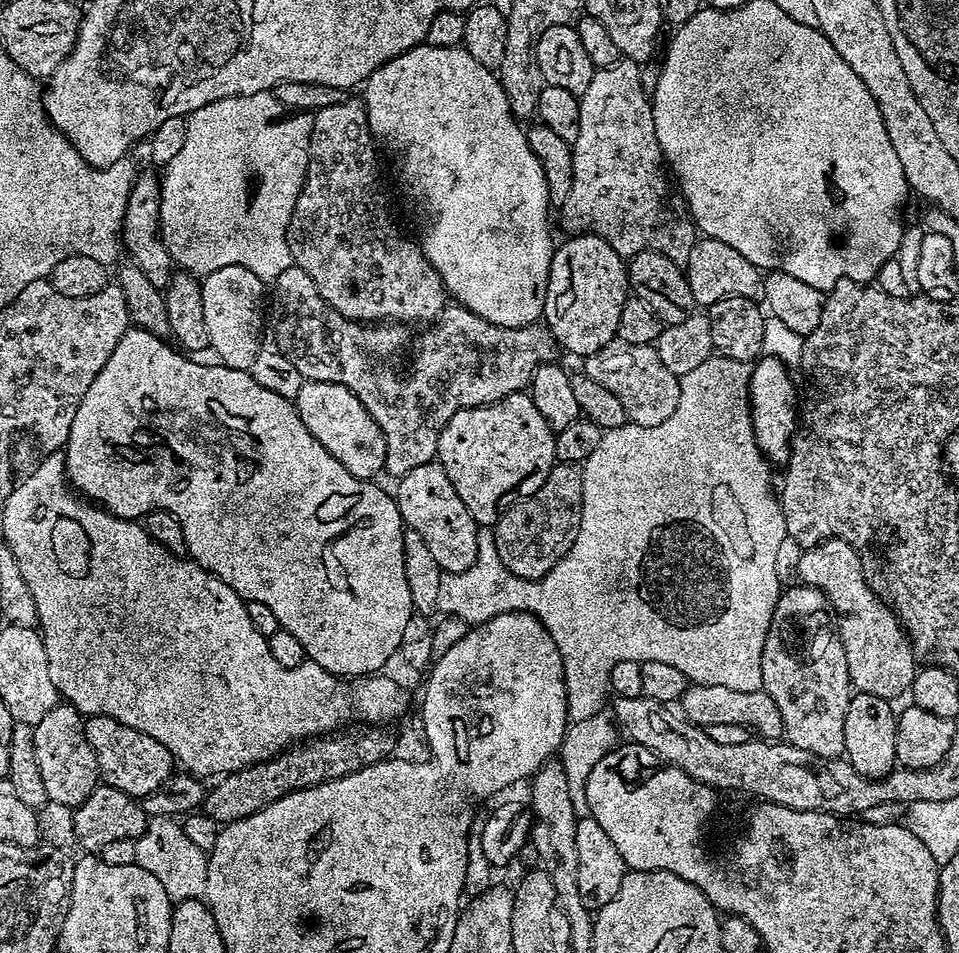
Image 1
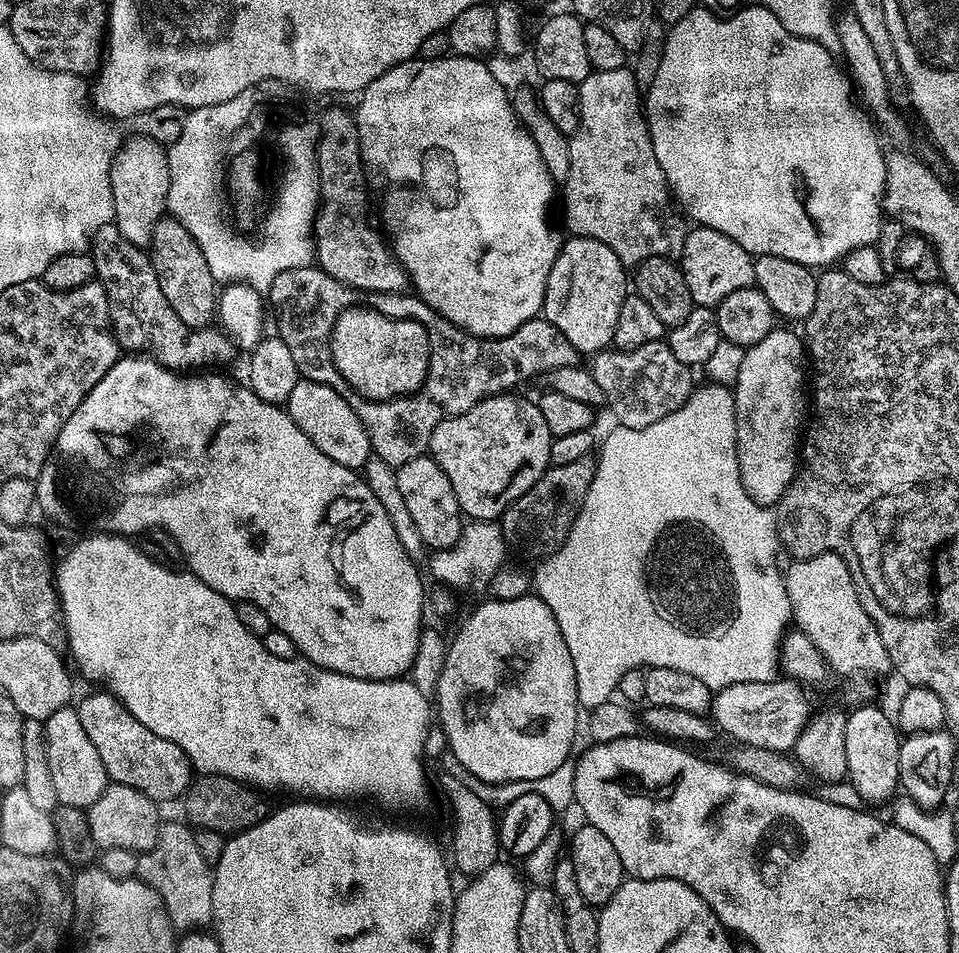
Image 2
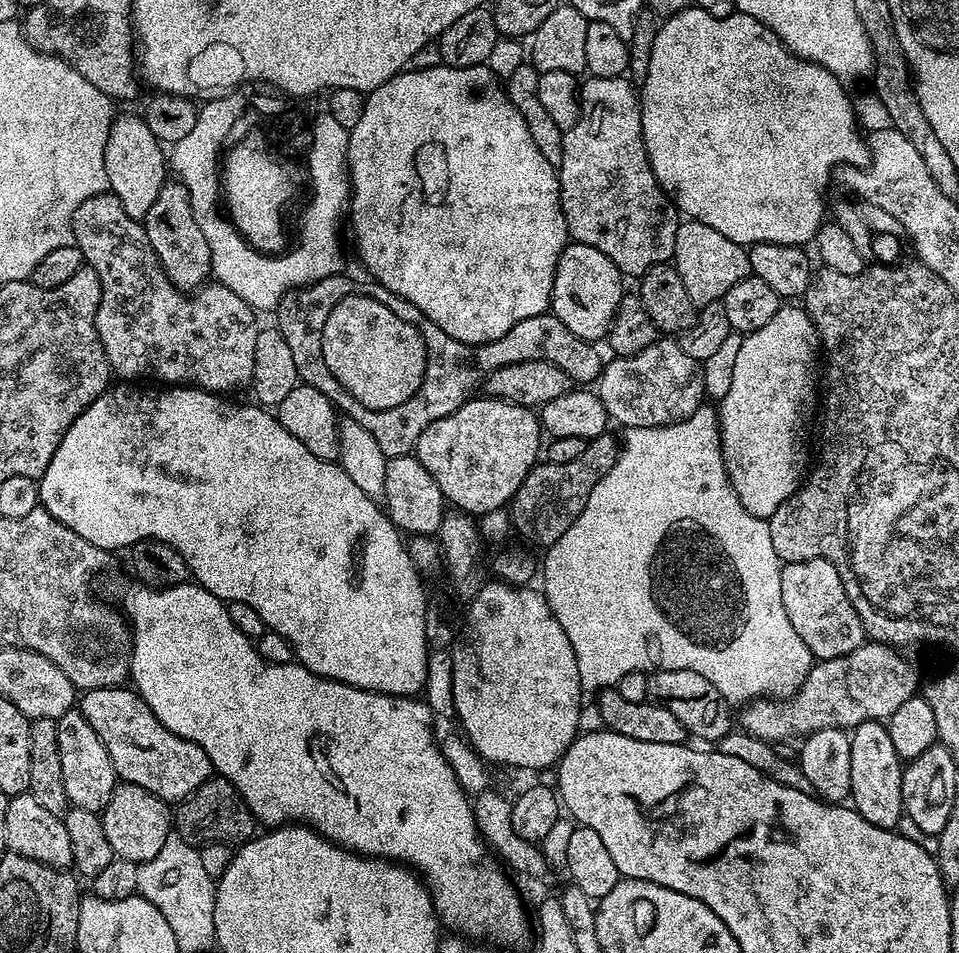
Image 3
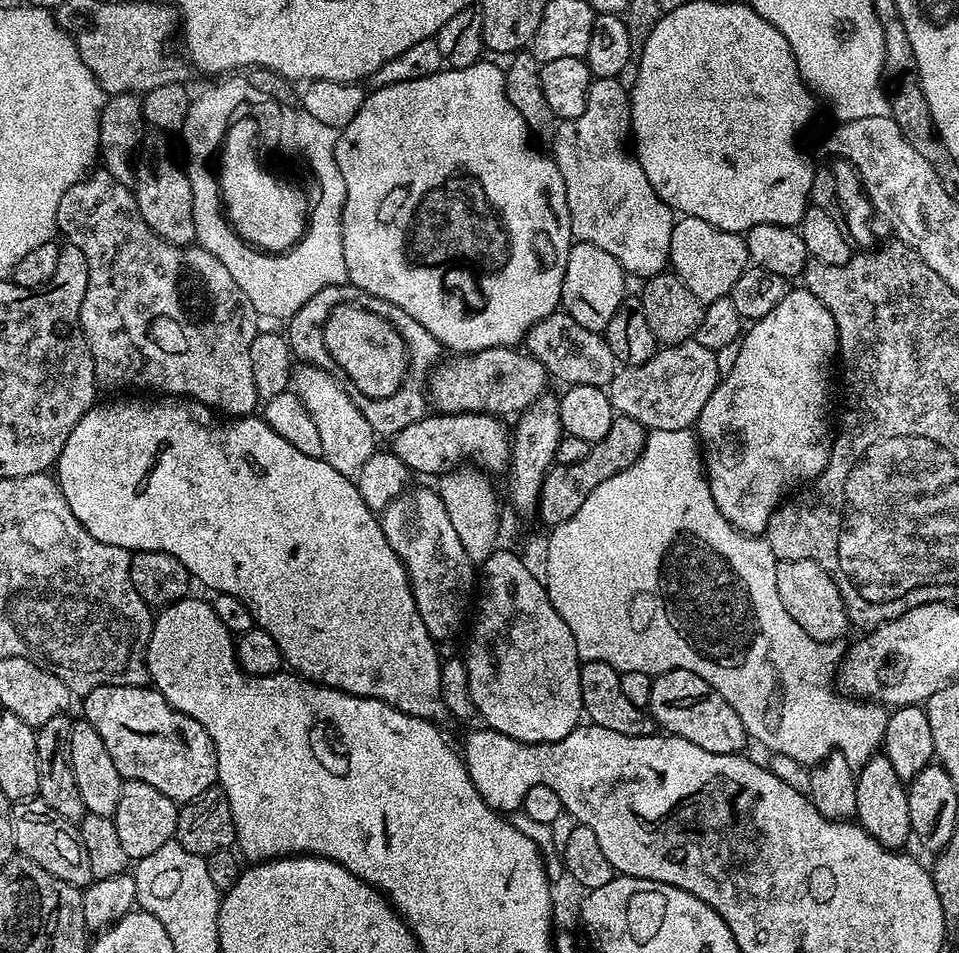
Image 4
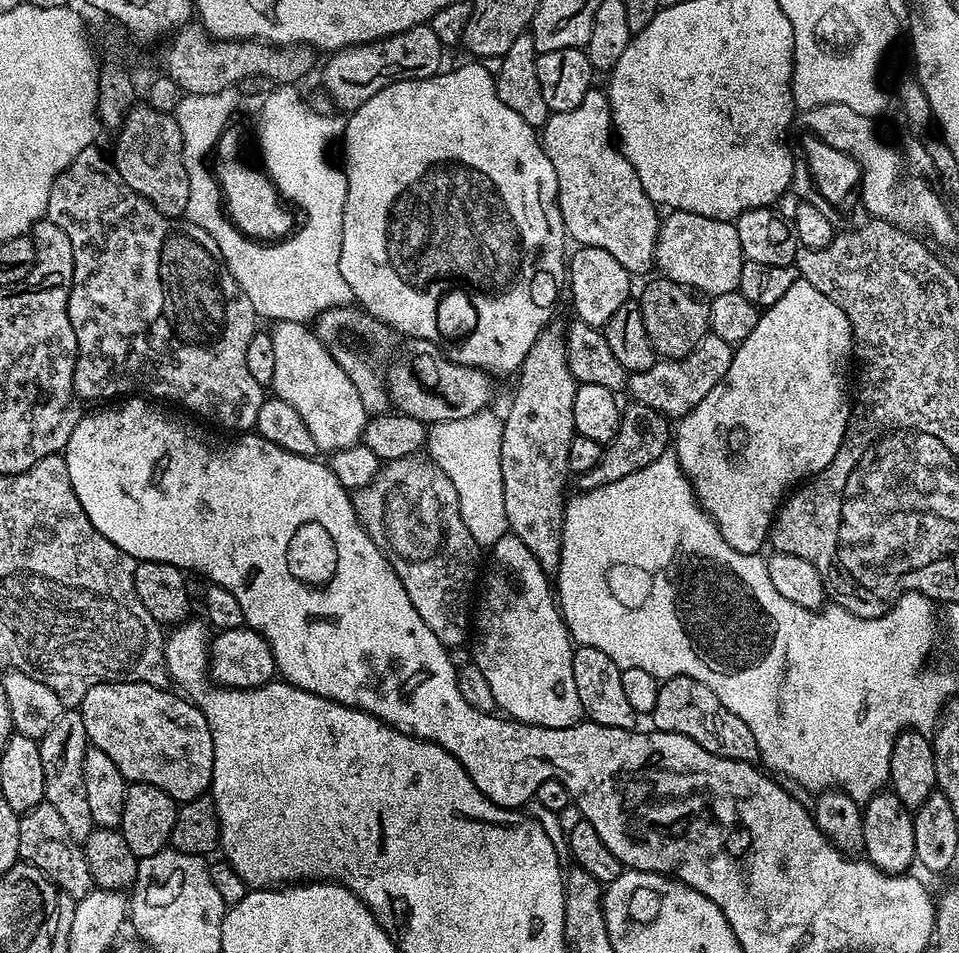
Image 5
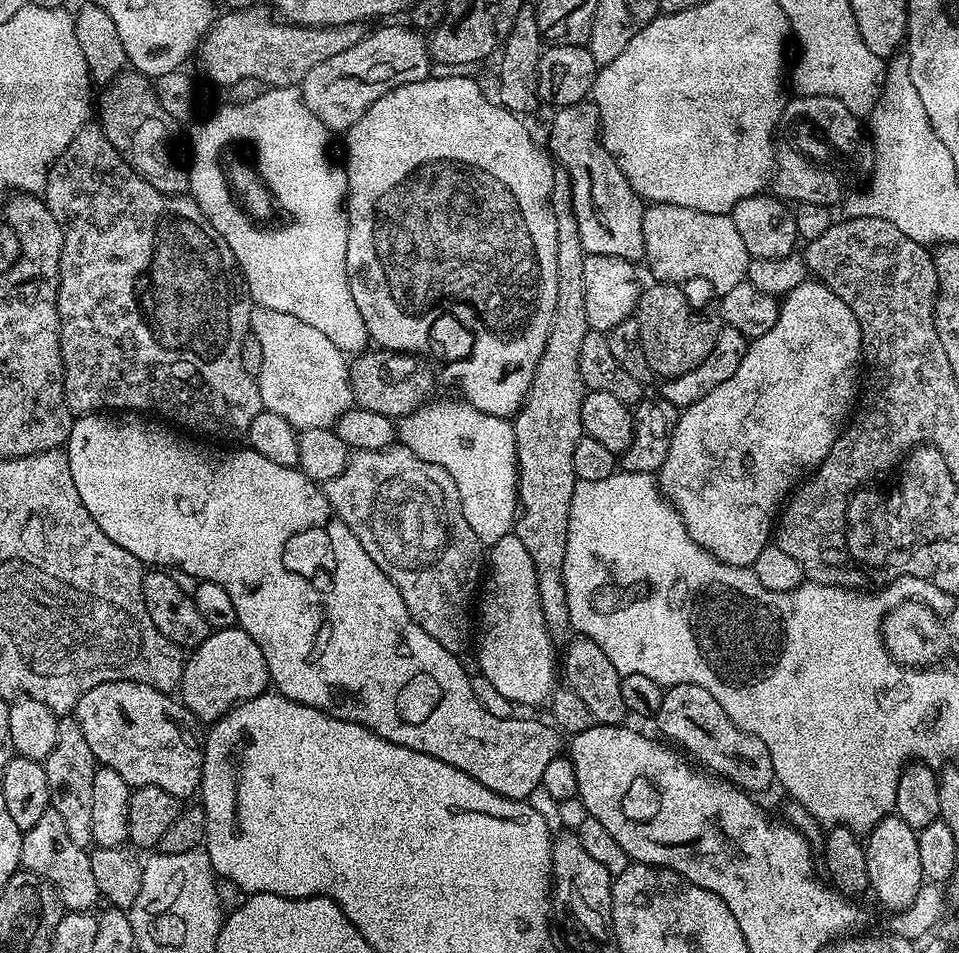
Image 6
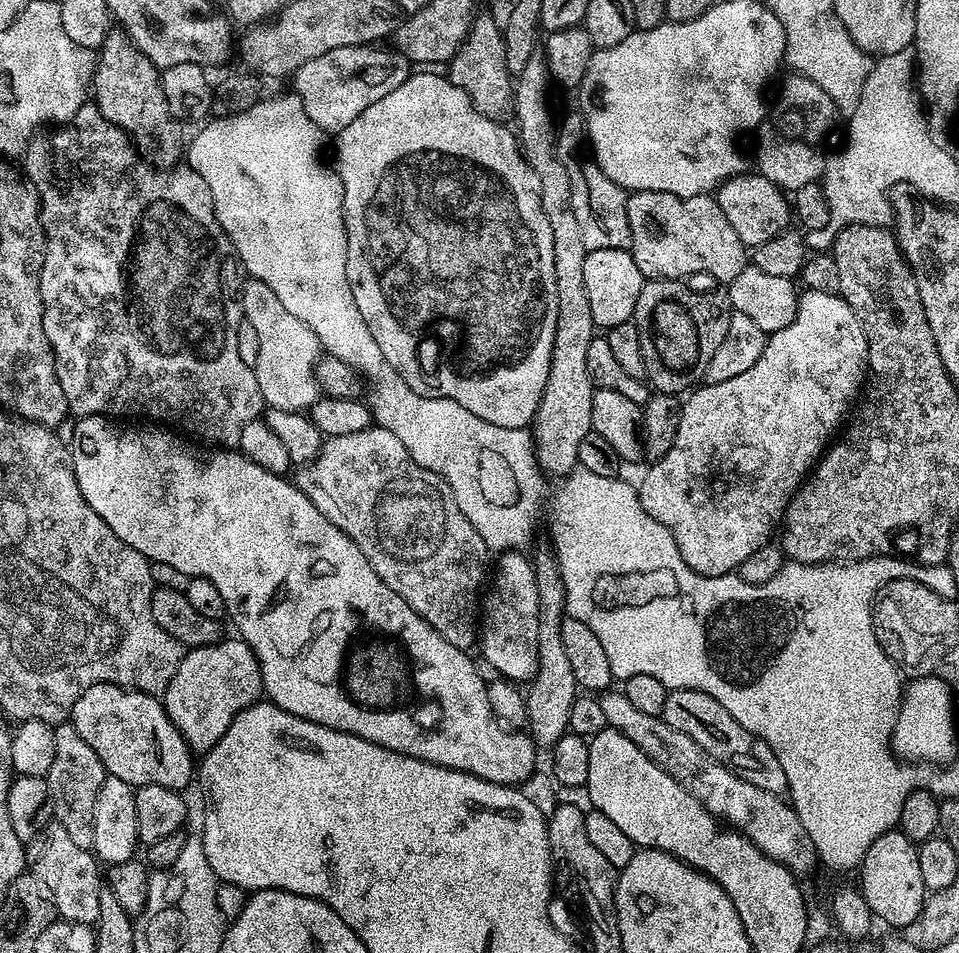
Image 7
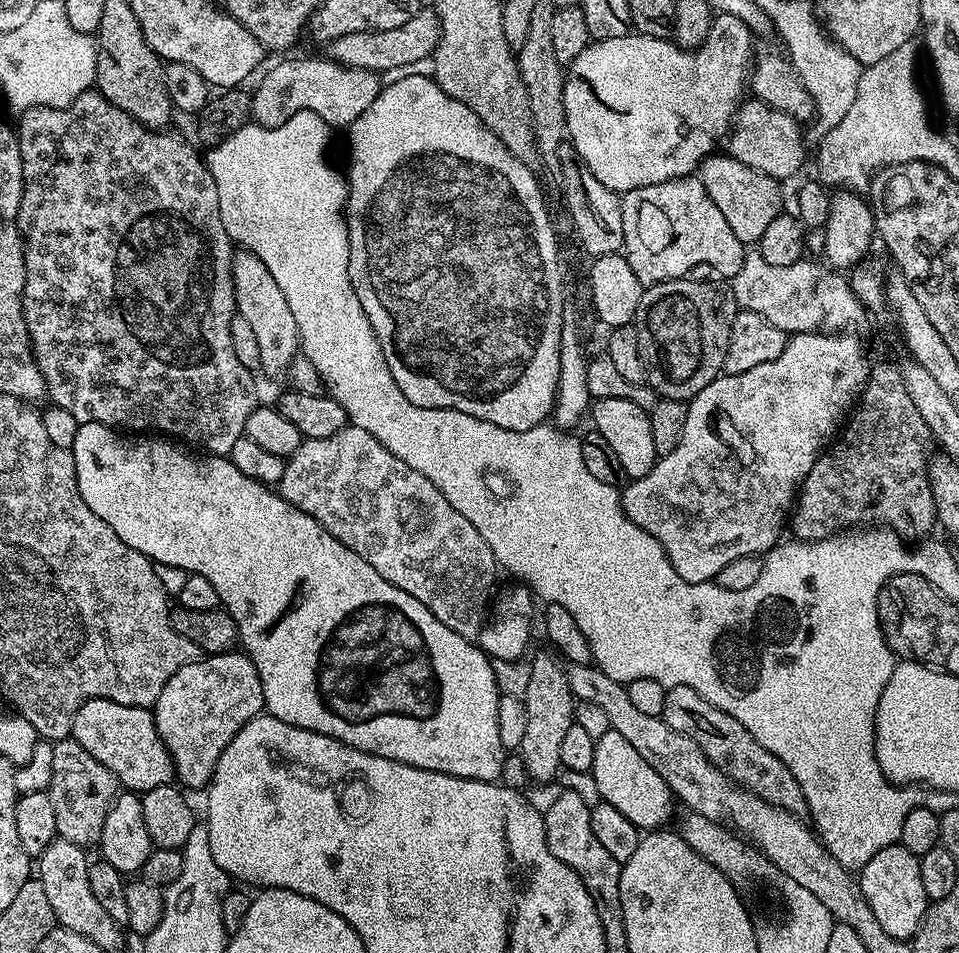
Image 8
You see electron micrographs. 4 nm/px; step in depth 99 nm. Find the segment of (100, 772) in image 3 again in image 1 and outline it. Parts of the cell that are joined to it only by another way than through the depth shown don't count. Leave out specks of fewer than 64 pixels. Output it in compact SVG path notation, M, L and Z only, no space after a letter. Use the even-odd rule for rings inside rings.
M61 702L42 718L42 722L34 725L34 754L38 754L38 771L42 774L48 799L62 802L62 806L70 806L73 810L86 802L101 783L94 750L90 750L90 742L86 742L84 722L85 717L75 706Z

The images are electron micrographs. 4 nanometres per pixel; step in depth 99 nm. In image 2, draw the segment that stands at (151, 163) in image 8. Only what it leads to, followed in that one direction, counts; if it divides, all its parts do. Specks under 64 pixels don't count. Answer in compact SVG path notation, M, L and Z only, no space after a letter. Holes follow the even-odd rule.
M115 223L96 231L90 255L96 267L96 279L104 285L108 295L112 332L125 353L150 354L164 368L183 373L231 362L234 345L229 336L212 326L203 330L186 327L182 318L170 310L170 302L166 302L162 286L158 286L151 255L134 246L134 242L128 242Z

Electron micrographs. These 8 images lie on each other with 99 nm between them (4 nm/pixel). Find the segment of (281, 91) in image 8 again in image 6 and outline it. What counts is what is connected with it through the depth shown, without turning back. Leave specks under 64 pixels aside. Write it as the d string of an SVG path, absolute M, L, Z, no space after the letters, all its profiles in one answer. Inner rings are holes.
M388 22L385 28L376 33L365 34L350 50L342 50L342 54L334 54L334 58L326 58L326 62L318 62L306 74L304 83L298 91L303 96L306 106L333 133L347 133L349 128L390 90L403 84L426 80L430 75L430 57L428 41L419 31L411 27L403 28L400 24Z

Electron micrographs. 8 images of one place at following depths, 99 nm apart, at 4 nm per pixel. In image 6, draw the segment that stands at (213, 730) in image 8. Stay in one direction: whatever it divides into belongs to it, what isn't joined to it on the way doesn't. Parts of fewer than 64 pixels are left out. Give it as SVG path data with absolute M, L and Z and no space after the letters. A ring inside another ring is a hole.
M239 626L213 631L184 661L184 673L178 689L179 699L201 722L221 720L241 700L262 696L269 691L268 667L258 642Z

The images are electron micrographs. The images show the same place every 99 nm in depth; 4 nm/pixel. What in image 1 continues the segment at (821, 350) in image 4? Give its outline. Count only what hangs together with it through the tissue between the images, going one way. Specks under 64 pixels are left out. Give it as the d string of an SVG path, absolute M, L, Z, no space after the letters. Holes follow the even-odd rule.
M761 355L755 361L748 377L748 402L752 405L752 429L756 435L756 444L760 448L769 465L787 465L788 454L792 451L792 436L796 433L798 423L798 396L796 400L796 384L792 381L789 365L776 356Z

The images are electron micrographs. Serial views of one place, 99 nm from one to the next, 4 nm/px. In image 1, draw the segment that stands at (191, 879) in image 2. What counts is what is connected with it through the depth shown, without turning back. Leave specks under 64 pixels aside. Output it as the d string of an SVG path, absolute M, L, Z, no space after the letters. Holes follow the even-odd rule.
M163 814L151 817L146 830L137 838L136 862L142 870L150 870L158 882L162 882L162 890L174 902L181 900L199 900L206 890L208 877L208 858L206 853L198 850L190 838L186 838L183 823L179 819Z

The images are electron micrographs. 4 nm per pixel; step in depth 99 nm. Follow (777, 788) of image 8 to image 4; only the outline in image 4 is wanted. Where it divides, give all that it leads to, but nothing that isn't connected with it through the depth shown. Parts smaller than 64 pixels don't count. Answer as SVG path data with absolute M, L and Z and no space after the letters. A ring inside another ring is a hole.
M690 670L659 673L652 682L647 711L665 733L686 738L686 742L694 742L694 746L702 746L702 750L710 750L710 754L740 754L750 744L742 718L734 714L734 706L730 706L710 682L702 682L702 678L690 674Z

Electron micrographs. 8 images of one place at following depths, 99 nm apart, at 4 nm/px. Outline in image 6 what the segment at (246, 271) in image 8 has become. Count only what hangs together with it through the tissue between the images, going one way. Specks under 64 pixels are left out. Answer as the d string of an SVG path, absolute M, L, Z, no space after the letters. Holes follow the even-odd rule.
M259 306L252 309L250 332L258 338L258 343L262 346L262 370L258 383L263 411L281 415L301 432L306 429L332 428L342 418L342 414L353 407L352 387L348 381L349 361L345 353L334 346L330 338L326 338L326 334L314 330L314 326L306 326L302 318Z

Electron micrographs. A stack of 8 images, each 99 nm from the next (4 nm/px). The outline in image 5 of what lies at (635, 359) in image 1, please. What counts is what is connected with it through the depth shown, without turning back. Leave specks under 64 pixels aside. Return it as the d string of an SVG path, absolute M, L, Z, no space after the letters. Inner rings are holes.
M706 335L690 354L686 354L681 360L657 359L654 366L645 372L634 372L628 377L626 392L629 392L631 399L642 406L650 406L650 410L658 410L663 416L679 418L690 414L718 382L730 370L732 361L733 345L722 342L722 338L714 335Z

